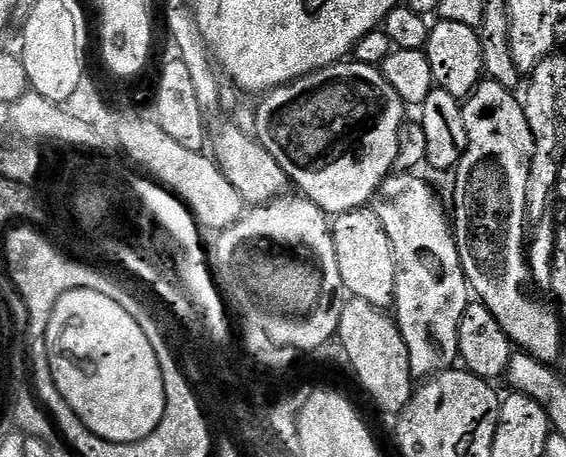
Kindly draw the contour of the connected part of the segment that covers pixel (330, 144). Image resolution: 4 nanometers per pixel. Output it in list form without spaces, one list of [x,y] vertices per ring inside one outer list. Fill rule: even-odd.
[[[345,59],[338,61],[334,65],[328,65],[324,69],[319,69],[313,73],[307,73],[305,77],[300,77],[296,81],[291,81],[288,85],[279,85],[276,89],[270,89],[263,94],[262,103],[259,102],[255,106],[257,119],[257,133],[255,138],[260,142],[262,147],[266,147],[266,151],[270,151],[270,155],[274,155],[274,159],[278,159],[278,163],[282,167],[282,171],[286,171],[289,182],[293,186],[297,185],[299,192],[305,197],[309,197],[319,209],[324,210],[329,215],[339,215],[341,213],[349,213],[355,209],[363,209],[371,202],[372,196],[378,191],[378,187],[394,170],[394,159],[398,155],[398,137],[400,128],[406,123],[406,106],[404,101],[398,95],[398,91],[394,91],[394,87],[390,87],[390,83],[384,77],[383,72],[375,65],[363,65],[355,59]]]

